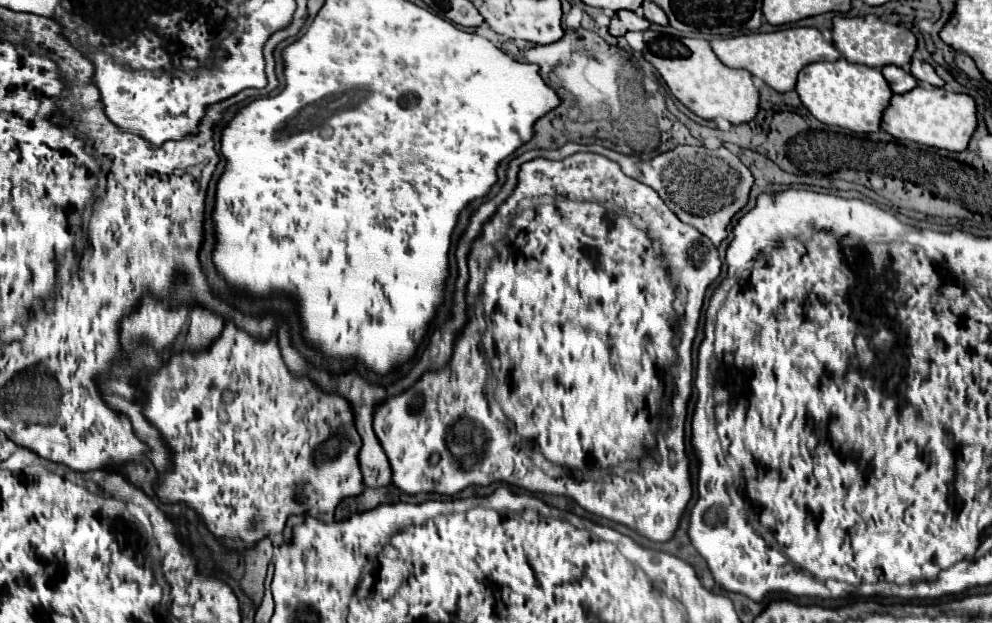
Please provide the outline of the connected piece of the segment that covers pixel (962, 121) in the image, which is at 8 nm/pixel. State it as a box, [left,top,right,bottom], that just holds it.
[880,86,976,152]

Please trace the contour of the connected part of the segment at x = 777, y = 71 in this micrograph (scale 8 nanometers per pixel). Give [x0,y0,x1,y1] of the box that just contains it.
[710,28,840,92]

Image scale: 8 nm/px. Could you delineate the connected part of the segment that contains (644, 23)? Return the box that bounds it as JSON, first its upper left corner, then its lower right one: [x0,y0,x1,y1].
[610,10,650,36]

